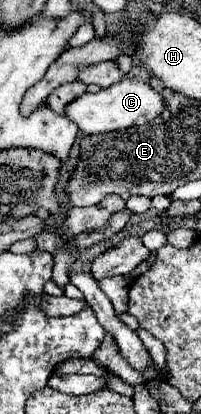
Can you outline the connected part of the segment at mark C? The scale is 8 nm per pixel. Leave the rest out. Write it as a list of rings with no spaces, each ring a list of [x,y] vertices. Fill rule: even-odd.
[[[125,78],[123,82],[103,88],[95,94],[87,92],[79,96],[77,100],[69,102],[65,106],[65,116],[79,126],[83,134],[105,134],[105,132],[115,132],[139,124],[147,124],[155,116],[159,116],[159,110],[163,110],[165,102],[163,96],[157,94],[153,88],[149,88],[145,82],[137,78]]]

